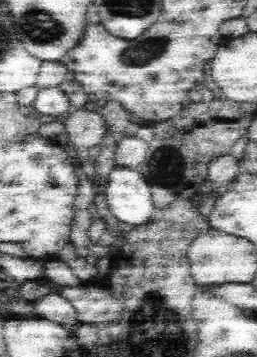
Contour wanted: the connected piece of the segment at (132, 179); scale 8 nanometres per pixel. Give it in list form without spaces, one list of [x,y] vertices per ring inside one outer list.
[[[117,167],[108,176],[105,201],[110,212],[124,224],[146,224],[156,209],[150,185],[139,169]]]

